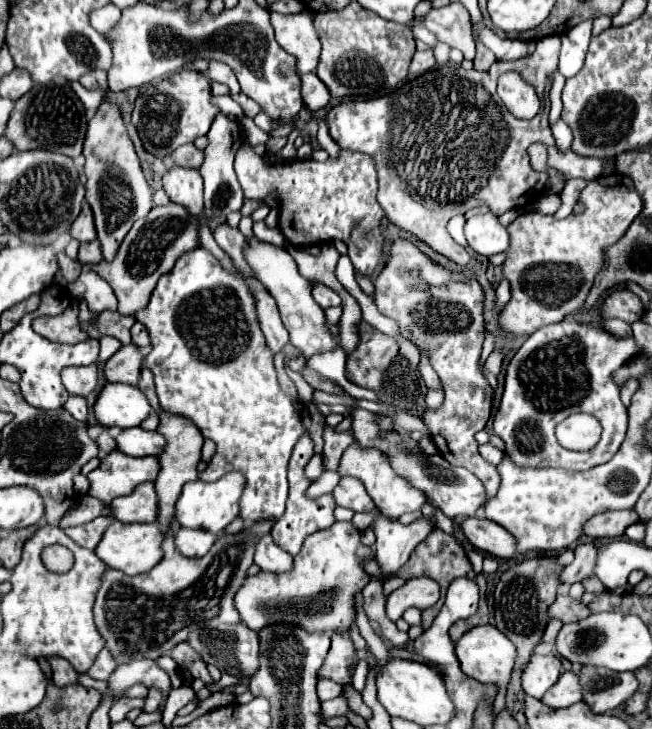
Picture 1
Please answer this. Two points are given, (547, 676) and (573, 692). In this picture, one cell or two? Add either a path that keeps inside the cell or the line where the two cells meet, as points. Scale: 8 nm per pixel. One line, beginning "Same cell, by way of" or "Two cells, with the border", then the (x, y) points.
Two cells, with the border (541, 700), (544, 698), (545, 693), (548, 693), (561, 678), (563, 671)

